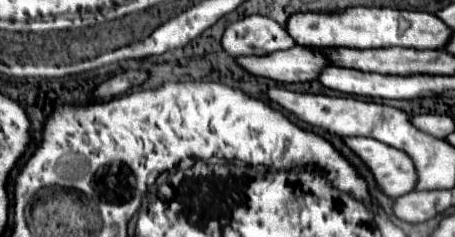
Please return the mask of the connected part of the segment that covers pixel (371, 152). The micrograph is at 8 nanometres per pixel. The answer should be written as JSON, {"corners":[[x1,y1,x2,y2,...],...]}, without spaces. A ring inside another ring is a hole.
{"corners":[[362,136,344,138,342,142,360,156,372,172,378,190,388,198,398,198,416,186,416,168,412,168,412,160,404,152]]}

